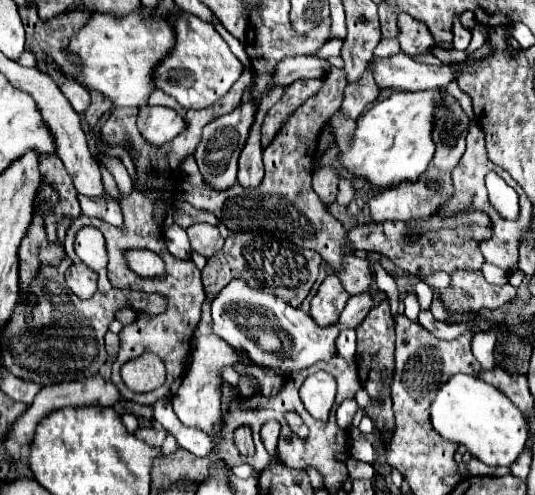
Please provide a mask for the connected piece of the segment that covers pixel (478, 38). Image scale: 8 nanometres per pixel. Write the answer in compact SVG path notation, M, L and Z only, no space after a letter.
M477 23L477 26L471 31L472 38L469 44L467 51L471 52L474 51L481 46L483 46L486 42L487 35L483 34L480 30L481 23Z

